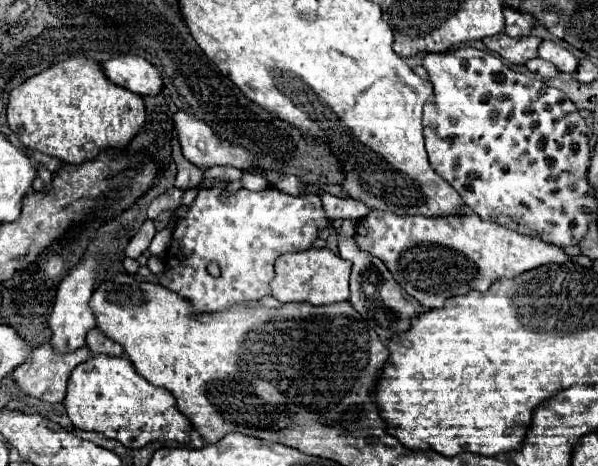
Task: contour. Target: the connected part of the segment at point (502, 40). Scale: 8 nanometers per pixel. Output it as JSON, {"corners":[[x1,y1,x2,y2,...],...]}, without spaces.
{"corners":[[498,33,494,37,482,39,482,43,494,51,496,55,504,57,510,63,526,63,528,59,538,57,538,45,542,39,538,37,508,37,506,33]]}

